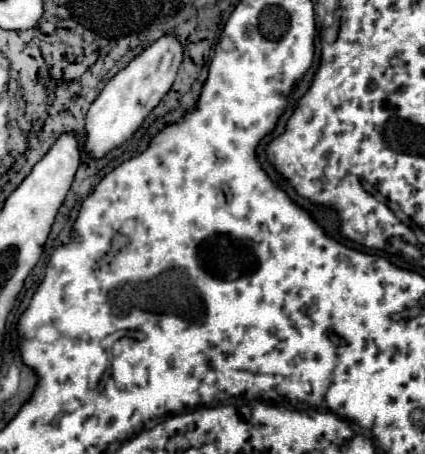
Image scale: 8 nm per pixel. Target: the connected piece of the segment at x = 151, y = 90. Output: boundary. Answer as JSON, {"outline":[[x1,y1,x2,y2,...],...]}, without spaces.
{"outline":[[168,34,164,38,154,40,144,52,140,52,136,58,132,58,114,78,108,80,100,96,92,102,88,114,86,114,86,152,92,158,102,158,108,150,120,146,128,136,132,136,144,118,150,114,154,106,162,100,162,96,170,90,176,72,182,64,184,46,180,44,178,36]]}

